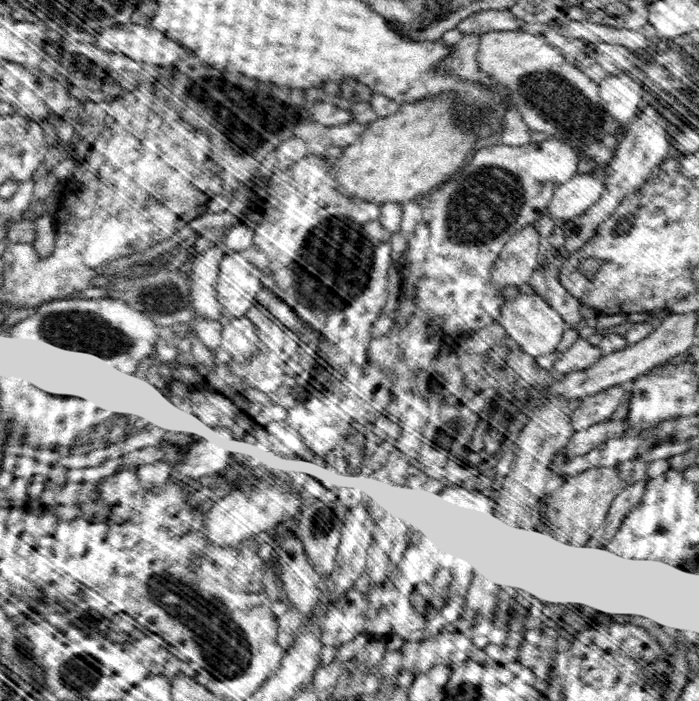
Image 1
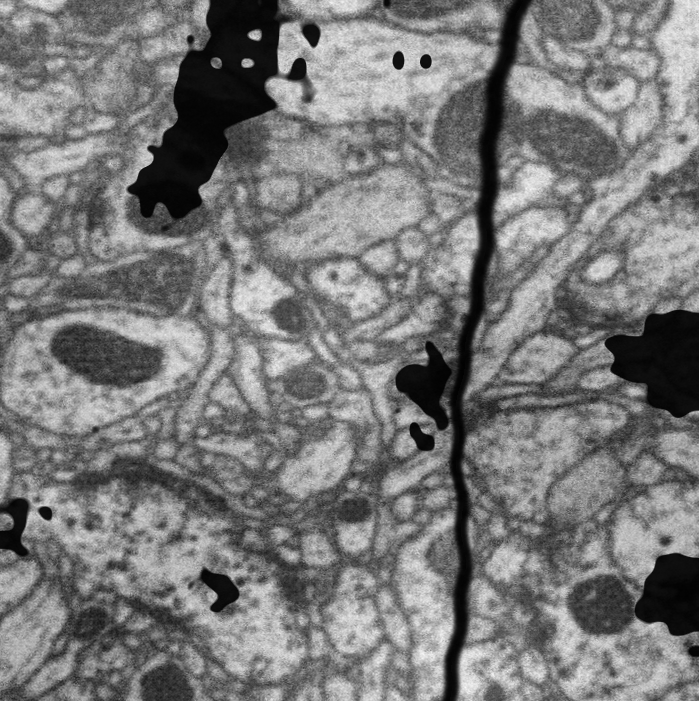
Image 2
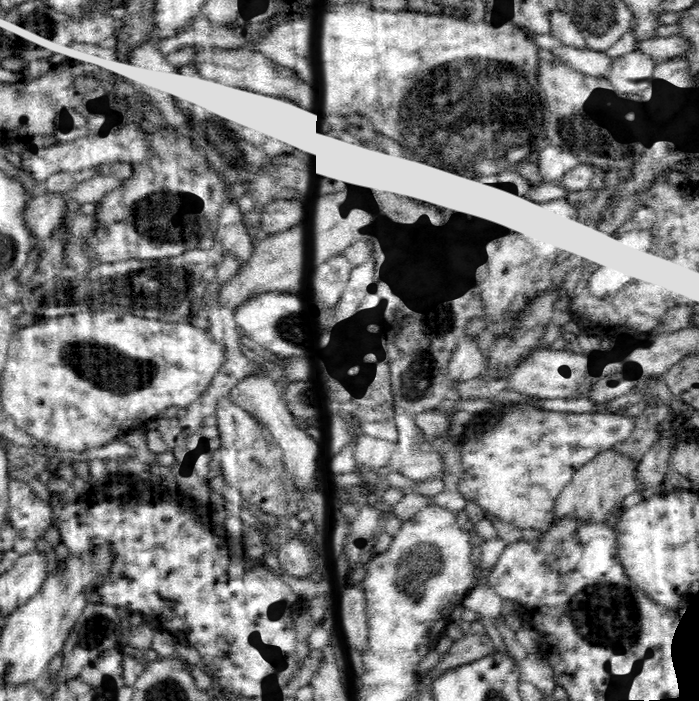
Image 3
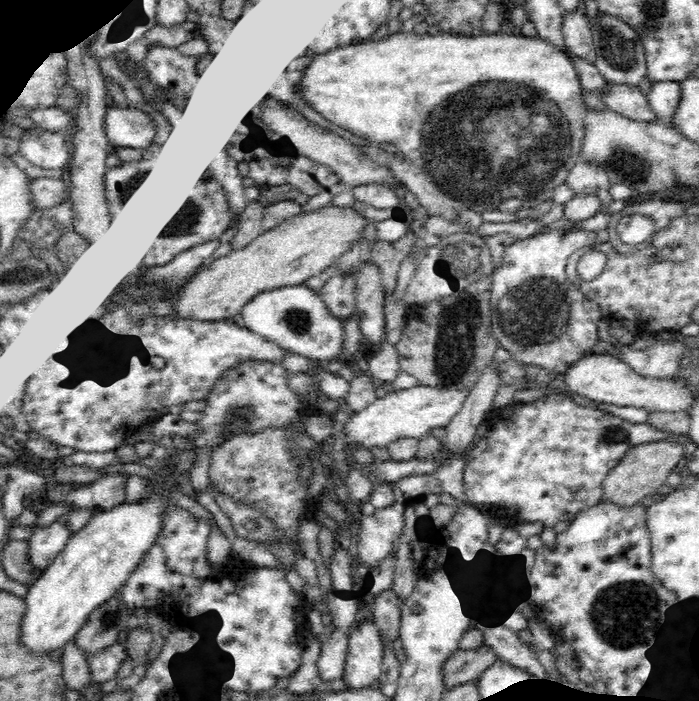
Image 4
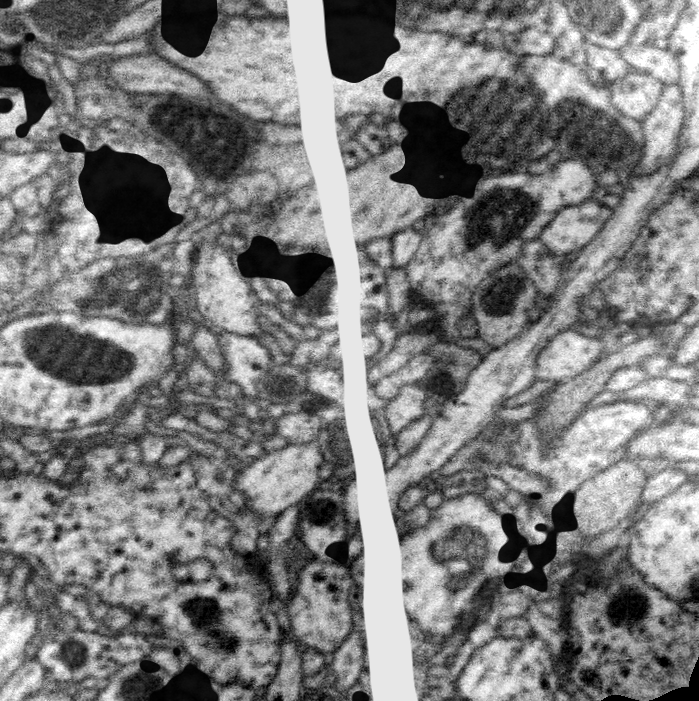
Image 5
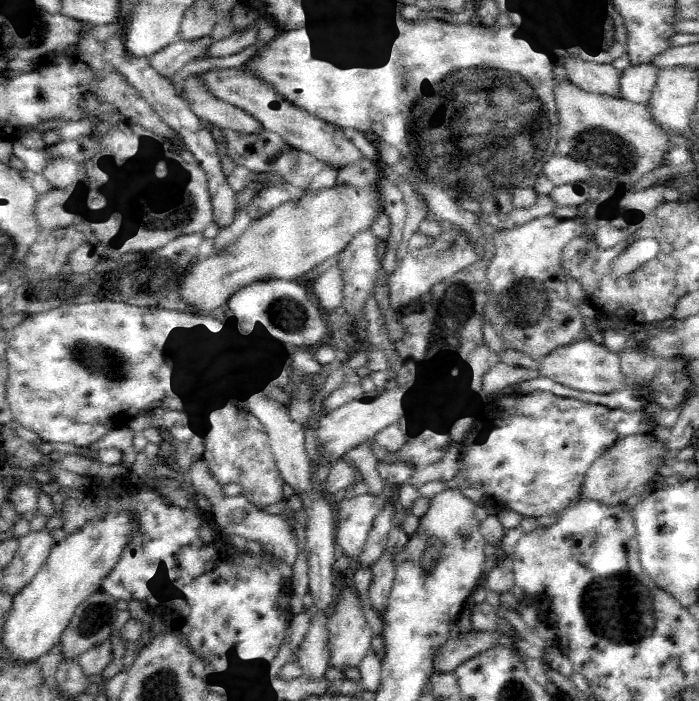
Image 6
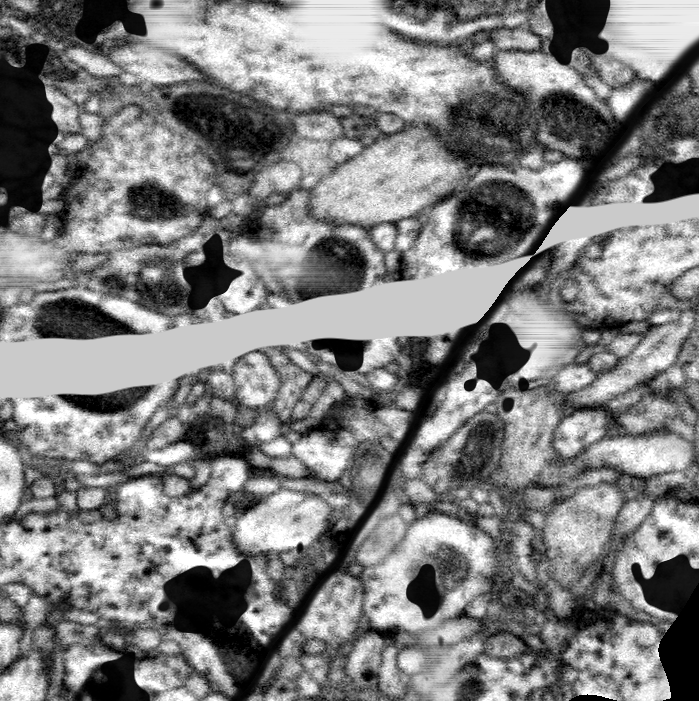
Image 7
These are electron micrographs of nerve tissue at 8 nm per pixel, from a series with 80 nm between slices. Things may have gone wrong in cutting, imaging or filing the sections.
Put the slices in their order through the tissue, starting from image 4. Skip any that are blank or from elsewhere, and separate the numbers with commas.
4, 6, 3, 2, 5, 7, 1

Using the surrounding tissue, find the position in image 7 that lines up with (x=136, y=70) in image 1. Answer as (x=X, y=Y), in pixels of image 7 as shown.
(x=130, y=87)

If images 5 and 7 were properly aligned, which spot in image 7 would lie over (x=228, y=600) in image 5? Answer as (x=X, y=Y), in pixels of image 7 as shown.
(x=259, y=626)

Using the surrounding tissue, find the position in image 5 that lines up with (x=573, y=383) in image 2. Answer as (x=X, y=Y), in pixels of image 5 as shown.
(x=609, y=382)

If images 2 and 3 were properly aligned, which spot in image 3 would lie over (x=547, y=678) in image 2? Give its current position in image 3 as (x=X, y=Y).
(x=550, y=690)

